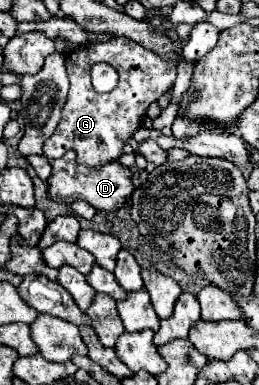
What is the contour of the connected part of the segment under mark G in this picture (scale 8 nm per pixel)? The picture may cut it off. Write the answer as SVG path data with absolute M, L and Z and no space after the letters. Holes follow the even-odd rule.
M129 38L81 44L65 56L65 68L71 84L69 94L63 106L63 116L53 136L45 142L43 154L47 158L59 158L67 150L75 150L79 164L85 166L101 166L117 160L123 154L121 144L141 126L149 104L159 100L159 96L173 86L177 76L173 62L163 60L155 52L147 52L141 44L135 44ZM97 62L107 62L119 72L117 88L107 94L99 94L91 86L91 66Z

